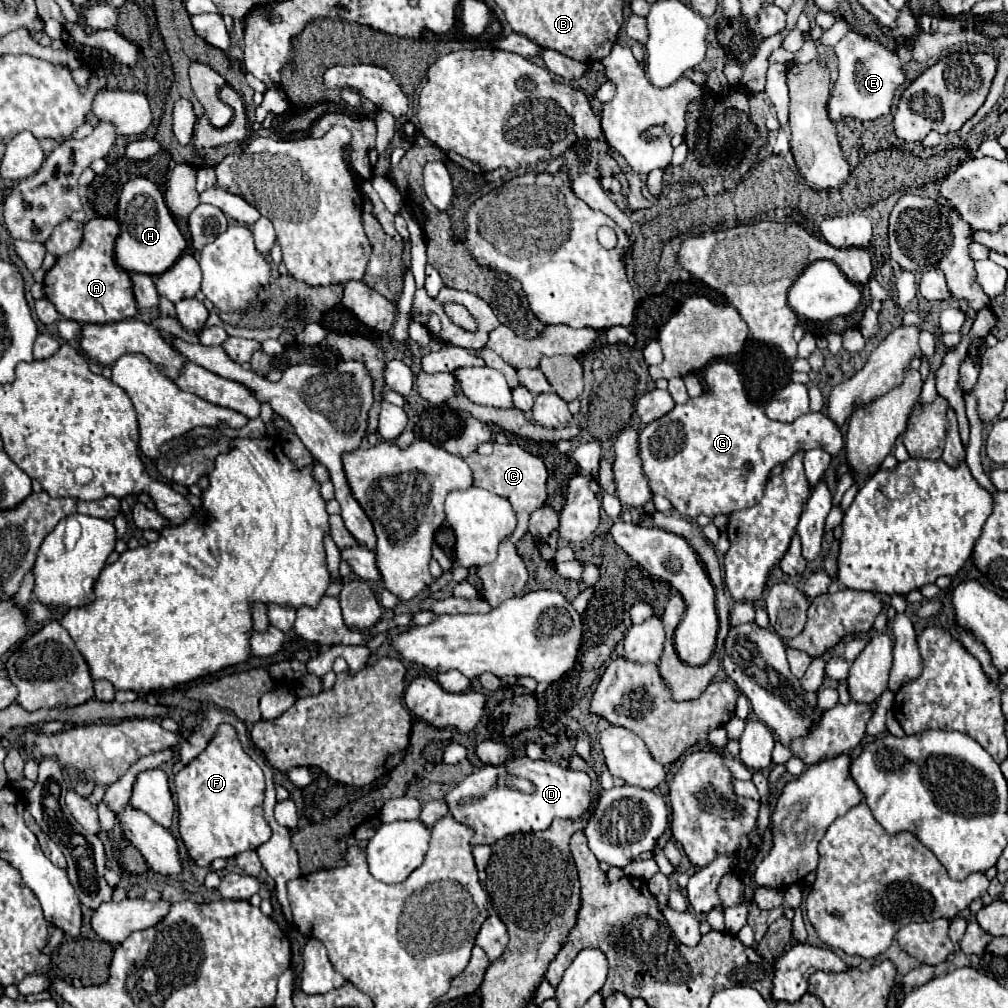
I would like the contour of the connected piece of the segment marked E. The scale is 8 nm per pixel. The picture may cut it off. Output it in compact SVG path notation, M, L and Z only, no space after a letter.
M852 30L835 44L833 50L839 58L839 80L829 102L831 120L845 116L851 116L855 120L877 120L889 114L893 94L897 86L905 82L899 56L895 52L885 50L879 42L871 42L869 38L859 36Z

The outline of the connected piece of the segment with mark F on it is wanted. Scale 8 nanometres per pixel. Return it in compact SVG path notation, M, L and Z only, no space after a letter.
M221 724L207 748L175 774L175 792L179 832L197 866L209 866L215 858L233 858L241 852L257 850L271 838L271 828L263 818L265 776L245 754L231 724Z

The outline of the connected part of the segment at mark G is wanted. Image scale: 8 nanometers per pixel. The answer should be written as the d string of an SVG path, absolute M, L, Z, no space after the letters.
M723 360L709 364L703 378L707 388L701 396L689 398L685 404L677 404L671 412L653 420L639 432L639 458L649 488L653 494L665 496L681 516L697 518L699 514L705 514L709 518L715 518L717 514L731 514L755 506L757 498L761 498L761 494L765 492L769 472L777 464L785 464L795 452L799 452L799 448L811 450L819 442L819 446L831 456L837 456L841 452L841 430L825 414L811 412L797 418L797 422L793 424L769 420L757 404L749 402L739 372Z

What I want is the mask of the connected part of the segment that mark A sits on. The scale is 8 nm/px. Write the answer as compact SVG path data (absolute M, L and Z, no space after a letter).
M93 218L85 224L83 242L71 254L57 258L57 264L45 274L43 290L57 312L79 324L107 324L133 318L137 314L131 278L113 260L113 244L119 236L119 224L113 218Z

